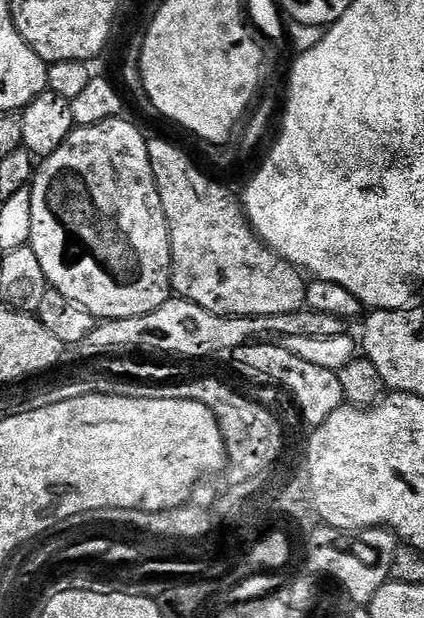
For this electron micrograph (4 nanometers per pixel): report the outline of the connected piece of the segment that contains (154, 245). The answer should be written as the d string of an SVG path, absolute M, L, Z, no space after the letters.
M125 116L113 117L95 125L80 125L71 131L68 139L60 143L60 147L52 155L48 155L37 166L29 186L32 199L32 235L30 248L36 251L36 259L40 259L40 267L44 267L47 282L60 295L68 295L80 307L92 311L92 315L102 321L112 319L132 319L136 315L148 315L148 311L156 311L172 296L170 284L170 232L168 219L164 215L164 203L160 203L160 191L156 187L156 179L152 175L152 165L148 159L148 137L144 135L132 122L126 121Z

